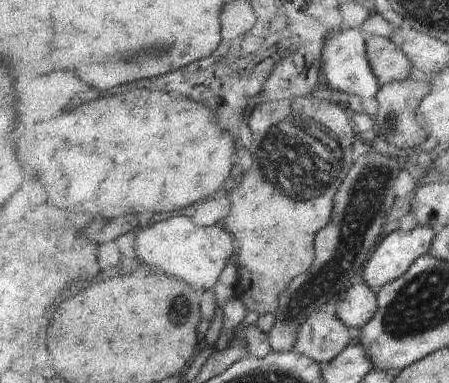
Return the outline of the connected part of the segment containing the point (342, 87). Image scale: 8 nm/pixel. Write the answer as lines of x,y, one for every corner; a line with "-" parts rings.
359,28
331,30
322,47
322,73
331,89
350,95
358,95
363,100
377,97
382,86
369,65
365,43
367,36

